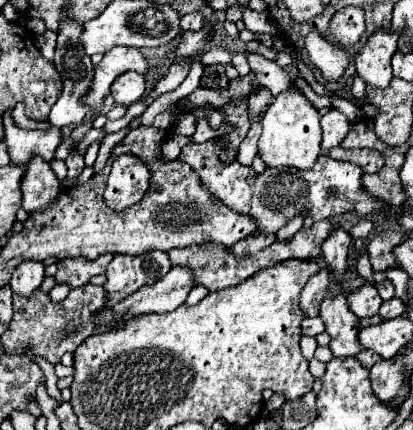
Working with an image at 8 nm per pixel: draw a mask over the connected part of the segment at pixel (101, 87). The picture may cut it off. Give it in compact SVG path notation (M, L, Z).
M115 47L111 49L103 61L95 67L95 77L91 83L91 89L81 97L83 105L87 105L91 111L97 111L105 97L109 95L109 87L111 83L123 75L125 71L137 71L137 73L145 73L147 69L147 59L141 55L139 49L131 49L131 47Z

